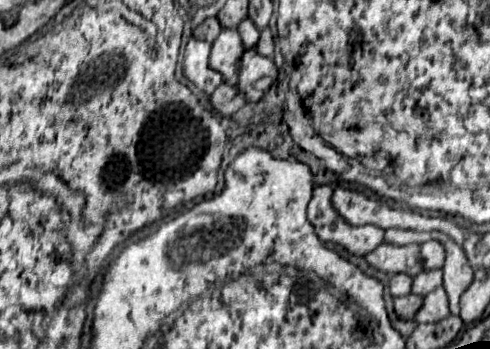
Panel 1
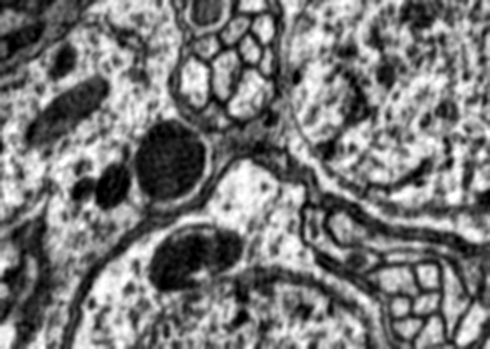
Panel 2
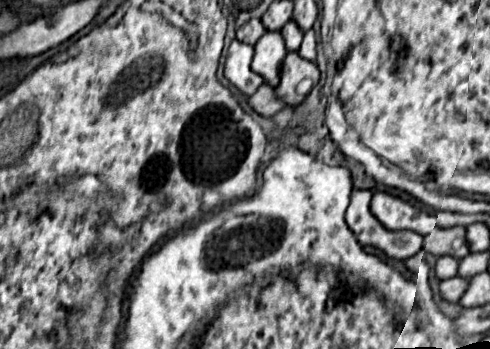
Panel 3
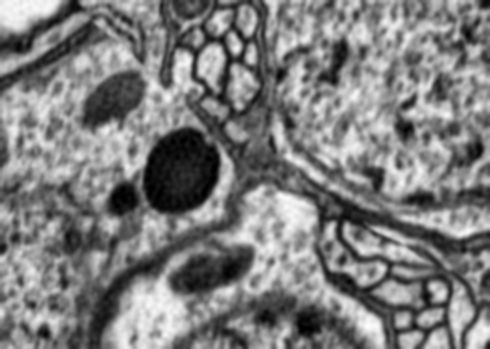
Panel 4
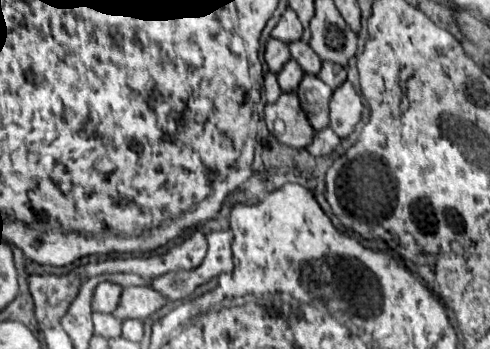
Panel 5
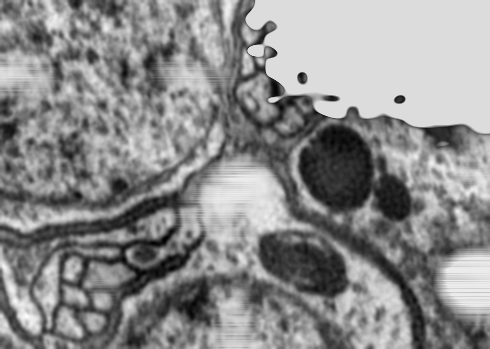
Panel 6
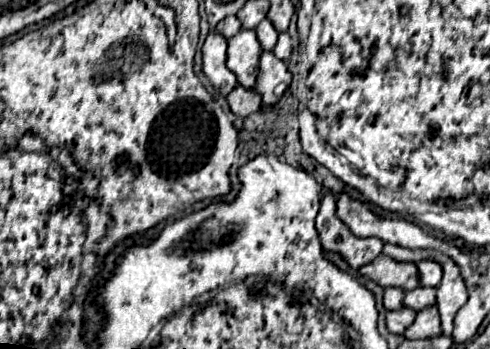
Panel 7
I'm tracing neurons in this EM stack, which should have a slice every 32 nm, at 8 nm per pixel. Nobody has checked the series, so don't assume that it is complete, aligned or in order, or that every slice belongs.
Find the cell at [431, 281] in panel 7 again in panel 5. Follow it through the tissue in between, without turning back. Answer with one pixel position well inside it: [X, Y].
[106, 295]

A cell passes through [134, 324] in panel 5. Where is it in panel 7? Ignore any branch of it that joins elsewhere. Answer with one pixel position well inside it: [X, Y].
[394, 299]

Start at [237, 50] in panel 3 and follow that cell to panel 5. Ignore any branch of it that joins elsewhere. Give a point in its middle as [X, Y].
[345, 107]

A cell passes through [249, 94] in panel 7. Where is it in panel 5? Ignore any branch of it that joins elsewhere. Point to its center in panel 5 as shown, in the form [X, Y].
[323, 143]

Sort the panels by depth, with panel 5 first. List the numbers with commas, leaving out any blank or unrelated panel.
5, 2, 6, 3, 1, 4, 7

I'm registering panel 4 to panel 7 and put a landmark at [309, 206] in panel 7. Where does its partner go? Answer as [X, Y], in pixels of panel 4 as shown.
[312, 232]

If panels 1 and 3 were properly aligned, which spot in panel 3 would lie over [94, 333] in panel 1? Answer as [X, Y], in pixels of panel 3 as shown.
[131, 333]

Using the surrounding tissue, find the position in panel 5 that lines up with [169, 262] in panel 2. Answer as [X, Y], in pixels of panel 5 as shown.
[366, 291]

